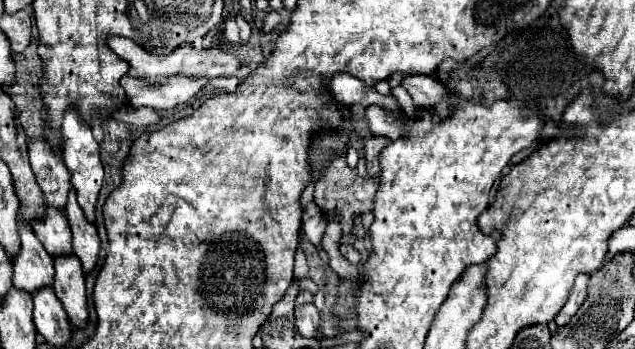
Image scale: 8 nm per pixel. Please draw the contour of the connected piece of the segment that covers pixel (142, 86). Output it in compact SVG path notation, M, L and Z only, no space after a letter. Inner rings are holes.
M126 75L120 84L133 108L149 106L155 110L167 110L195 98L207 80L189 80L187 76L175 76L175 80L167 80L167 84L147 84Z

